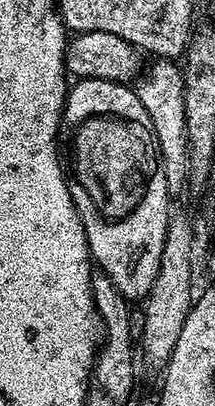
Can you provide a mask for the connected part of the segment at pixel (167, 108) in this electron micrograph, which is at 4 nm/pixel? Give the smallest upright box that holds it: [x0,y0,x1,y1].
[136,60,187,196]

